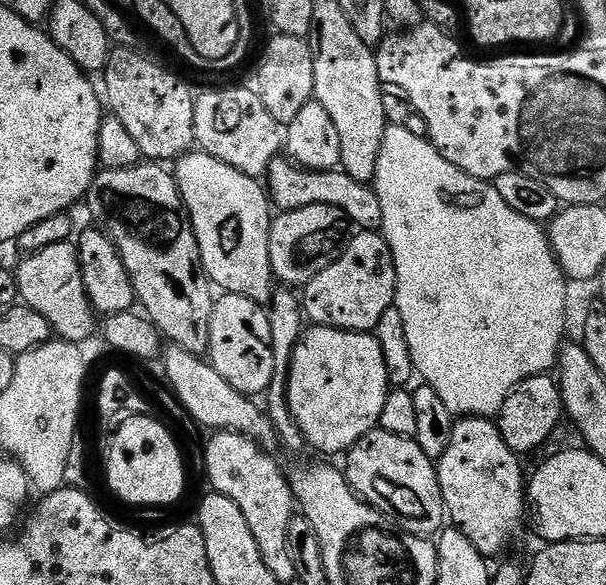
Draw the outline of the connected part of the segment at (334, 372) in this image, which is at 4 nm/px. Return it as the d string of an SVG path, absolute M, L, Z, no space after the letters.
M317 325L308 328L300 337L291 356L287 402L301 427L304 442L317 452L343 455L351 450L369 430L378 426L388 392L385 355L381 355L381 343L371 333L350 333Z

